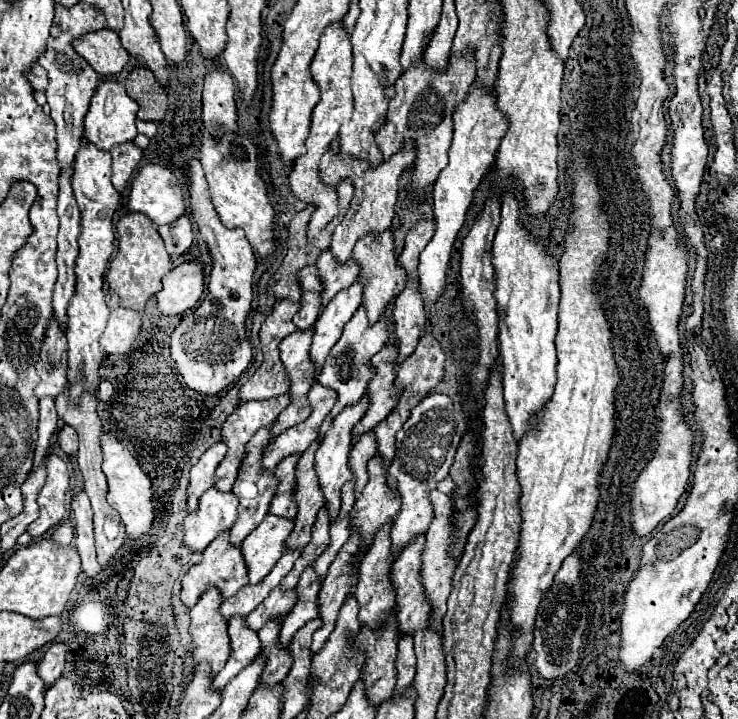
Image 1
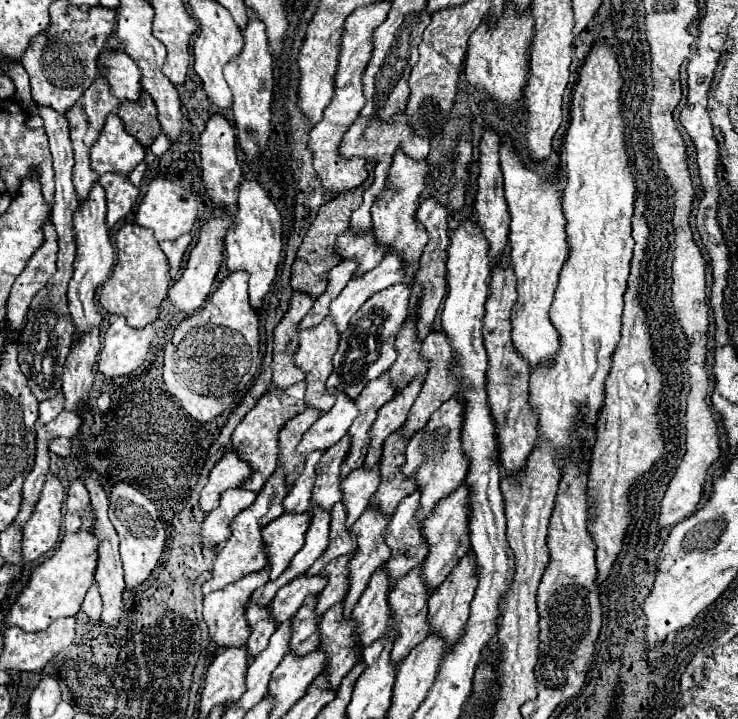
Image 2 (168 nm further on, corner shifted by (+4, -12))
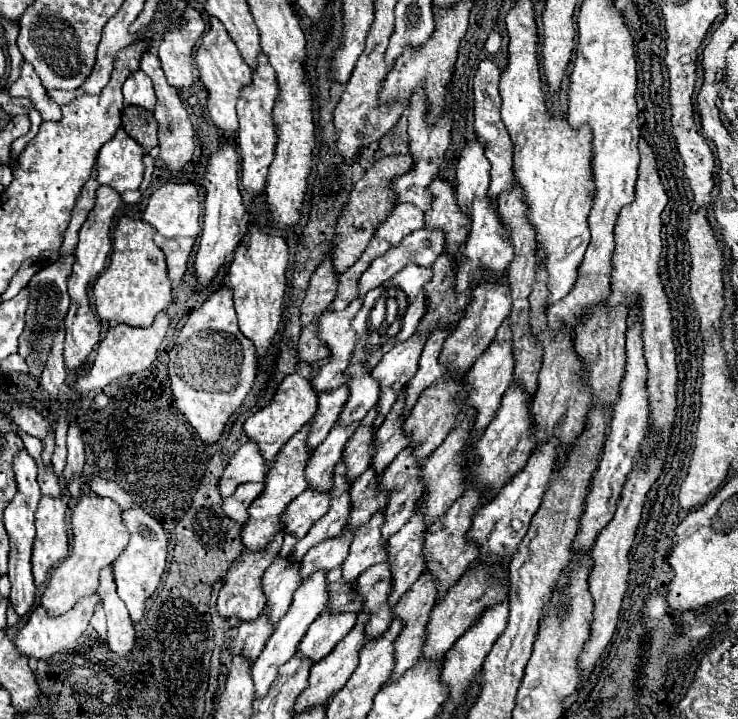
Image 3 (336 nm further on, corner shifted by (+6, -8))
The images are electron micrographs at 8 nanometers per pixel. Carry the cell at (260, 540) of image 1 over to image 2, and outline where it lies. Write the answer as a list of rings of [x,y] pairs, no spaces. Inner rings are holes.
[[[283,514],[261,530],[267,568],[271,568],[269,580],[277,580],[277,576],[287,568],[291,558],[301,550],[307,528],[309,528],[307,514],[299,514],[299,516]]]

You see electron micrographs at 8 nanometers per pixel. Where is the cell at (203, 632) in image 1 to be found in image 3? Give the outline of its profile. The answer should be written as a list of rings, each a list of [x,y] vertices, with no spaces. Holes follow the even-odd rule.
[[[283,530],[275,534],[275,538],[263,548],[263,550],[255,550],[255,552],[249,552],[245,550],[233,564],[231,564],[231,570],[227,572],[225,576],[225,582],[223,582],[223,588],[219,592],[219,600],[217,600],[217,610],[219,614],[227,616],[227,618],[233,618],[237,616],[241,622],[253,622],[257,620],[257,616],[261,614],[263,606],[265,606],[265,594],[263,594],[263,588],[261,588],[261,580],[263,580],[263,574],[265,574],[265,568],[275,560],[275,556],[279,554],[281,550],[281,544],[283,544]]]

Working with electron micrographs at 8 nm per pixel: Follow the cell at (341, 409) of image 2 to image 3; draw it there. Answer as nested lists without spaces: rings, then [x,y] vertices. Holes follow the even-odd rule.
[[[351,364],[349,372],[353,378],[349,380],[349,400],[341,412],[339,424],[351,424],[355,420],[363,420],[365,414],[377,404],[379,400],[379,382],[373,378],[371,370],[363,364]]]

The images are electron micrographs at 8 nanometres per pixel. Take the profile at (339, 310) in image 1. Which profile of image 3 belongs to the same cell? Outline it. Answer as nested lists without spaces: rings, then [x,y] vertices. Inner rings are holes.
[[[421,228],[403,238],[399,246],[393,246],[389,252],[373,260],[373,264],[359,278],[359,296],[365,296],[369,290],[381,286],[395,272],[409,264],[431,266],[445,248],[445,232],[435,228]]]

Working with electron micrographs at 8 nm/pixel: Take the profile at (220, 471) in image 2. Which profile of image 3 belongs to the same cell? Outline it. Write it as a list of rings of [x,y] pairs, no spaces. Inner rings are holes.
[[[247,442],[241,446],[235,456],[231,458],[229,466],[225,468],[219,490],[221,496],[229,496],[235,492],[235,488],[243,482],[263,482],[271,470],[271,462],[267,462],[259,450],[257,442]]]

